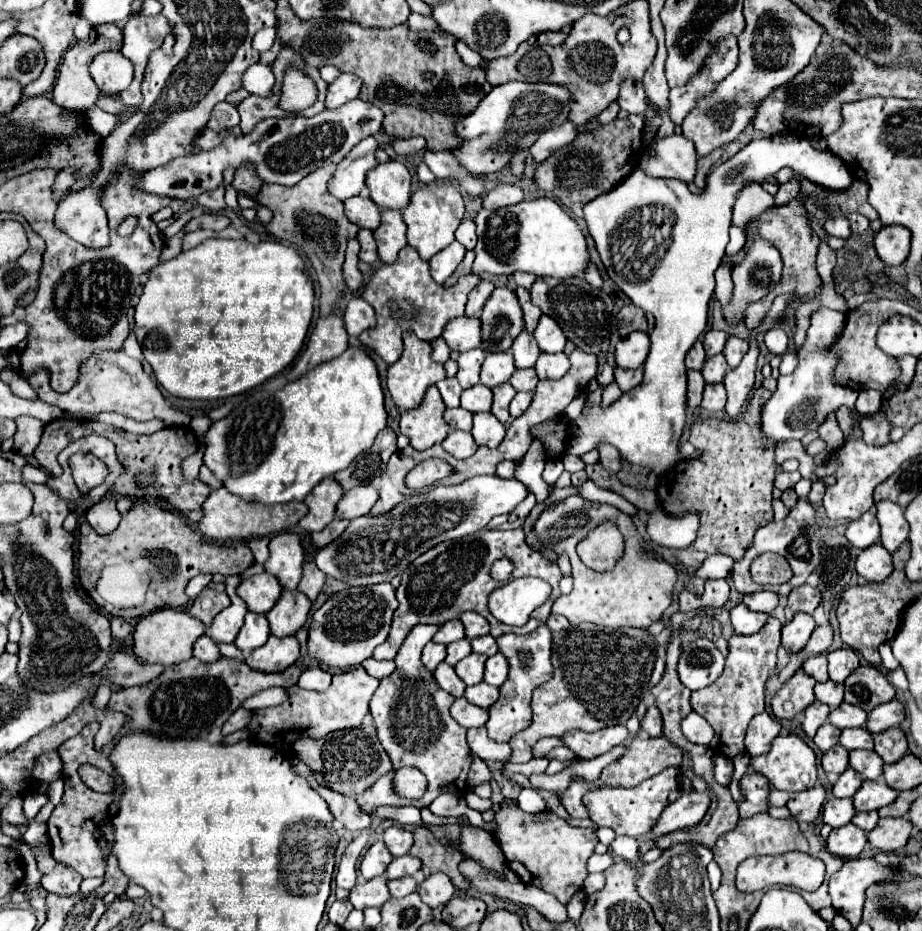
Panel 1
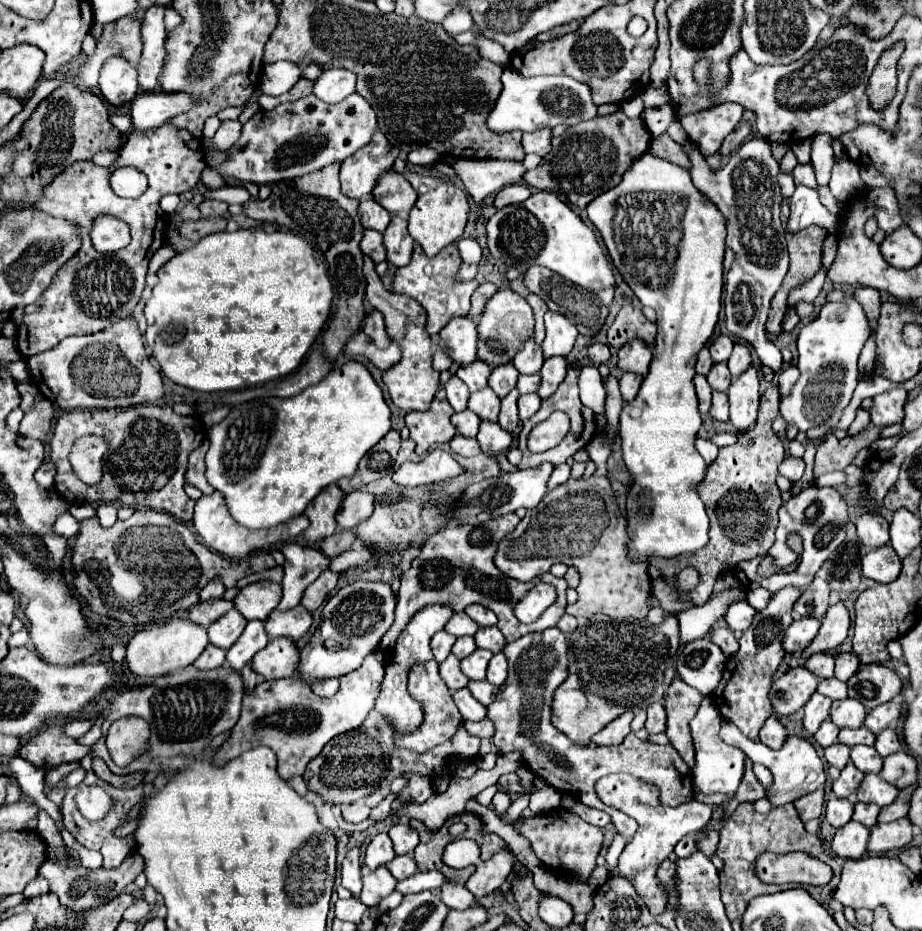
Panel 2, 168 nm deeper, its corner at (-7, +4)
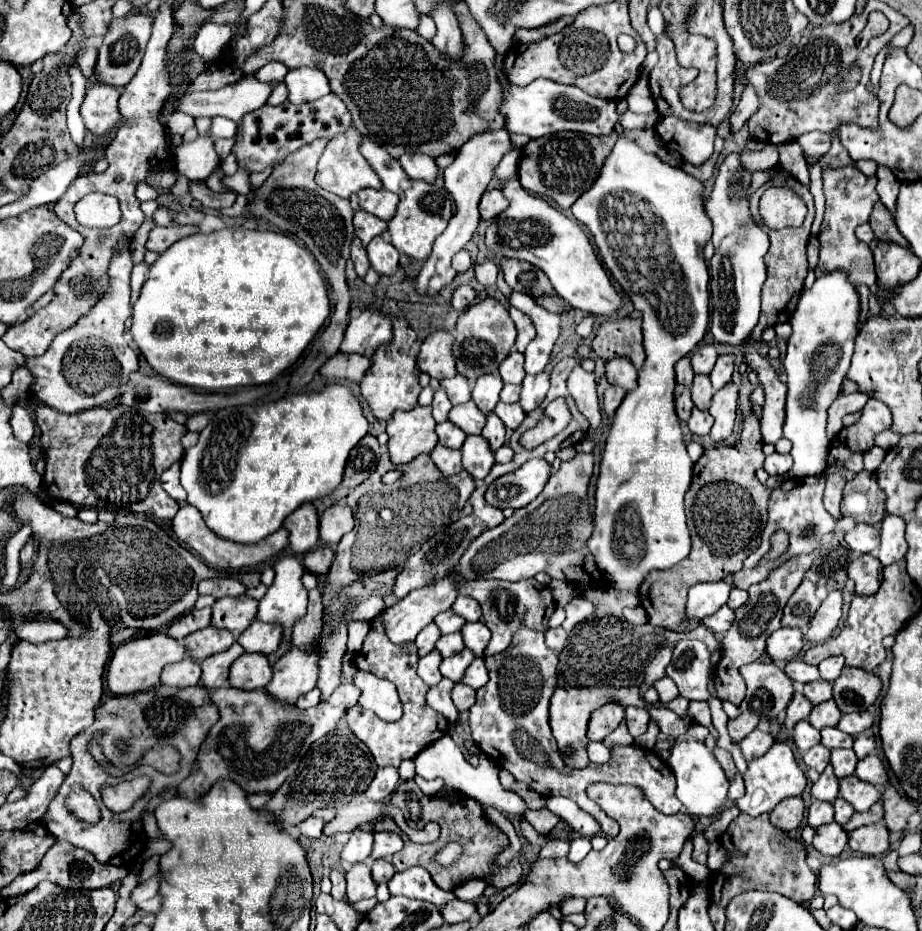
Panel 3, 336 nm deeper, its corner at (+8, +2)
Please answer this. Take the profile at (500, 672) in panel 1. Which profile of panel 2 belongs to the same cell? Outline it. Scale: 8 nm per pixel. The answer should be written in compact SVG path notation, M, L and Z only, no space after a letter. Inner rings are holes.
M503 653L493 655L493 659L489 661L487 667L487 681L493 685L503 685L503 681L507 679L507 657Z

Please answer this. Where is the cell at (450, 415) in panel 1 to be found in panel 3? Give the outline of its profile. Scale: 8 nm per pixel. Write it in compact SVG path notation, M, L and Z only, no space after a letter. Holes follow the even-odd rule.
M450 421L438 423L436 425L436 435L438 435L438 443L448 447L448 449L460 449L464 439L466 439L466 433L460 431L458 427L454 427Z

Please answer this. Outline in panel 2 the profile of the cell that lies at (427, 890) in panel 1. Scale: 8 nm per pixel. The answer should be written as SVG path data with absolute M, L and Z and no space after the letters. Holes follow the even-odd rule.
M447 881L447 885L443 885L443 889L439 889L439 893L441 893L441 901L449 909L467 909L475 903L475 897L467 891L467 887L455 885L453 881Z

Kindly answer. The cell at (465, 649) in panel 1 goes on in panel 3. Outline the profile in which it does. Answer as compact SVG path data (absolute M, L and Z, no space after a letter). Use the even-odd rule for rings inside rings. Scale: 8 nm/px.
M456 631L456 633L450 633L450 635L442 635L438 641L436 641L436 649L442 653L442 657L452 657L454 653L460 653L464 649L464 641L462 641L462 633Z

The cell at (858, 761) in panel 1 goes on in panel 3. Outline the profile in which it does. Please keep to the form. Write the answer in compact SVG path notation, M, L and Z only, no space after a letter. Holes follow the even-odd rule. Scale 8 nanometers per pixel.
M832 749L832 757L830 757L830 765L834 767L834 775L838 779L854 775L856 769L856 755L852 749Z

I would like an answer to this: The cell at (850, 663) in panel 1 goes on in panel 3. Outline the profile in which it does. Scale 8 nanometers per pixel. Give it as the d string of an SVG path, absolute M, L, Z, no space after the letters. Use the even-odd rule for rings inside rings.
M828 657L828 659L824 659L824 661L818 665L820 677L822 677L824 681L830 681L830 683L832 683L832 681L840 675L842 667L844 667L844 659L842 659L842 657Z

